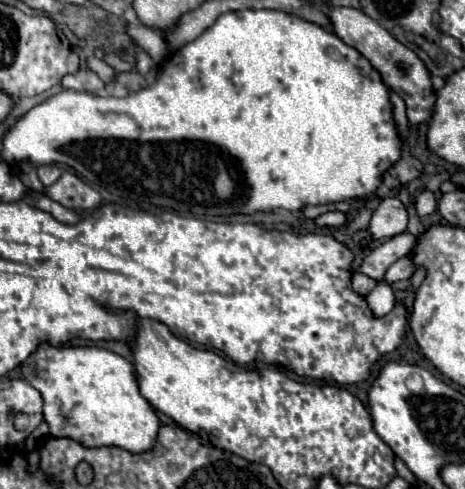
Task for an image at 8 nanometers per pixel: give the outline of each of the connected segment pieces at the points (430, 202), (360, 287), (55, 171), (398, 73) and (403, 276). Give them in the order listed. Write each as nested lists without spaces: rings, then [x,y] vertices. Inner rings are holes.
[[[422,192],[418,198],[416,198],[416,214],[418,216],[428,216],[436,210],[436,198],[432,192]]]
[[[354,272],[352,274],[352,290],[358,294],[358,296],[368,296],[368,292],[378,284],[378,280],[362,274],[362,272]]]
[[[52,164],[38,166],[38,178],[40,178],[40,182],[44,186],[52,186],[60,178],[60,168],[58,166],[52,166]]]
[[[334,6],[334,8],[330,8],[328,18],[334,26],[334,34],[348,46],[356,48],[364,58],[368,58],[370,64],[380,72],[382,82],[406,102],[406,114],[408,114],[410,124],[428,120],[432,114],[432,104],[434,104],[436,96],[434,96],[434,88],[430,84],[430,72],[422,64],[422,60],[410,48],[406,48],[396,38],[392,38],[380,24],[376,24],[372,18],[364,16],[364,12],[360,12],[356,8]]]
[[[406,256],[406,258],[400,258],[398,262],[394,262],[386,274],[384,274],[384,282],[386,284],[394,284],[394,282],[400,282],[400,280],[408,280],[414,272],[414,264],[412,264],[412,258]]]

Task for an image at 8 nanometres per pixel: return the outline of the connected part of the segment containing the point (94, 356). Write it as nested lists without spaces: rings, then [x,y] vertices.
[[[38,344],[36,352],[20,366],[22,378],[28,380],[44,398],[44,420],[50,426],[50,436],[68,436],[80,440],[84,446],[118,446],[128,452],[146,452],[156,440],[160,418],[152,406],[138,392],[134,366],[122,356],[100,346],[52,346]]]

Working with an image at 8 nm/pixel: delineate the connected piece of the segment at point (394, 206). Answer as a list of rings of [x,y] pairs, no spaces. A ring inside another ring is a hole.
[[[384,198],[370,218],[370,234],[374,238],[392,238],[406,230],[408,214],[398,198]]]

